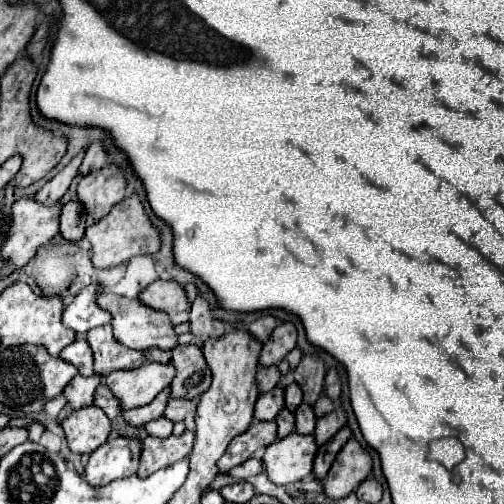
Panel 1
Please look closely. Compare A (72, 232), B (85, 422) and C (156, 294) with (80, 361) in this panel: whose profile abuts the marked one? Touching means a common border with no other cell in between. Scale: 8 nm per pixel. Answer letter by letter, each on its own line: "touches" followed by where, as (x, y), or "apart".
A: apart
B: apart
C: apart

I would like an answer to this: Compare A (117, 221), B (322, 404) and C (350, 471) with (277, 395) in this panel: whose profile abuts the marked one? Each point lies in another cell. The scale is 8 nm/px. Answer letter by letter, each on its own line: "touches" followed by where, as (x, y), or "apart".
A: apart
B: apart
C: apart

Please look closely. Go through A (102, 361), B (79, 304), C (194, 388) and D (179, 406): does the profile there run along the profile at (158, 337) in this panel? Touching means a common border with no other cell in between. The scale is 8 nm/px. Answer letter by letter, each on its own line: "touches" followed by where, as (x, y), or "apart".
A: touches (124, 344)
B: touches (103, 307)
C: touches (161, 348)
D: apart

